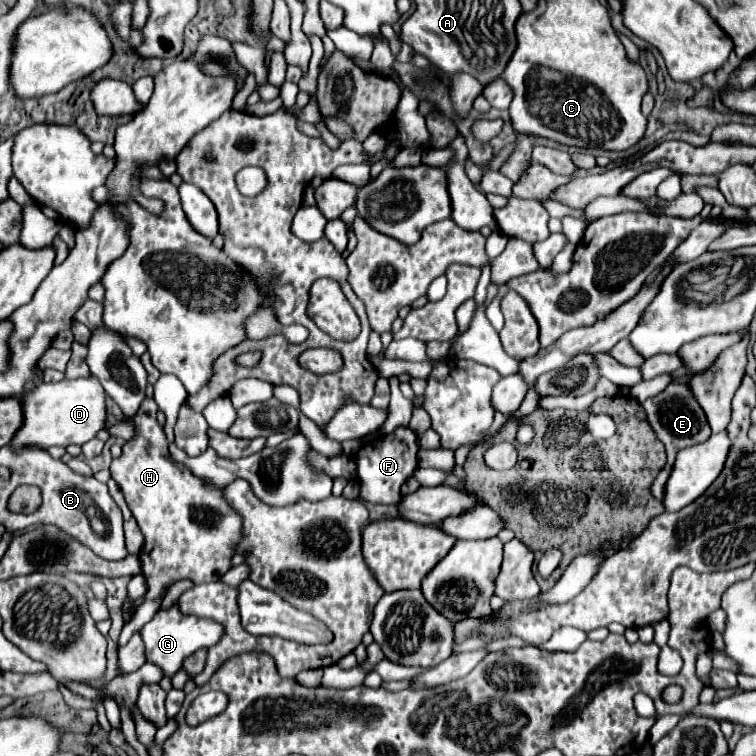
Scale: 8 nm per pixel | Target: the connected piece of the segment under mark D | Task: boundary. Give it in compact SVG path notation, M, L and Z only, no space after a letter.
M89 375L85 379L63 379L59 383L39 383L33 393L23 395L25 421L23 427L13 437L15 447L37 445L41 449L49 449L51 445L67 447L71 443L83 445L93 439L101 429L107 427L107 405L105 405L105 389L97 381L97 377Z

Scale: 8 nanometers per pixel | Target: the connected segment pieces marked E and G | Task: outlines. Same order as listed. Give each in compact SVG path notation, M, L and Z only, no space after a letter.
M683 381L683 383L671 383L665 391L661 391L659 395L647 399L641 403L647 411L647 419L649 419L649 425L653 427L653 431L657 433L659 441L667 447L667 465L661 469L659 477L655 479L653 483L653 497L657 497L659 501L665 497L665 483L671 475L671 469L673 469L673 463L675 463L675 455L679 449L683 447L689 447L689 445L697 445L697 443L703 443L709 439L711 435L711 429L709 429L709 423L707 423L707 417L703 413L703 409L697 405L697 399L693 397L691 389L689 389L689 383Z
M175 603L169 611L157 611L155 617L141 629L141 639L145 643L145 661L155 663L165 677L173 677L189 655L193 655L199 649L209 649L217 645L223 637L223 631L225 629L215 621L193 615L181 615Z

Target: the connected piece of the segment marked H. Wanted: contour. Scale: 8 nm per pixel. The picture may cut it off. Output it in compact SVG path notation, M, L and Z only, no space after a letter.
M147 397L133 419L137 425L137 435L123 445L119 459L111 463L111 477L121 487L125 501L145 535L145 545L141 549L141 567L147 579L145 599L159 599L173 583L181 579L191 579L195 585L219 581L231 569L231 557L241 541L241 521L243 517L225 501L223 487L213 487L205 479L197 477L189 467L171 459L167 449L167 437L163 427L157 423L157 405L153 397Z

